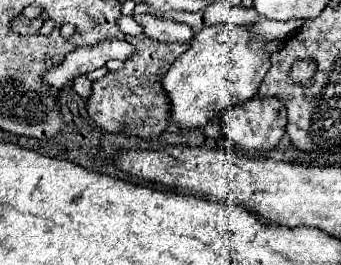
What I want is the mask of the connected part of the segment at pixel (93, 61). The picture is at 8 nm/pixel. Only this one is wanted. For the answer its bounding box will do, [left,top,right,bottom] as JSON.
[42,39,134,89]

